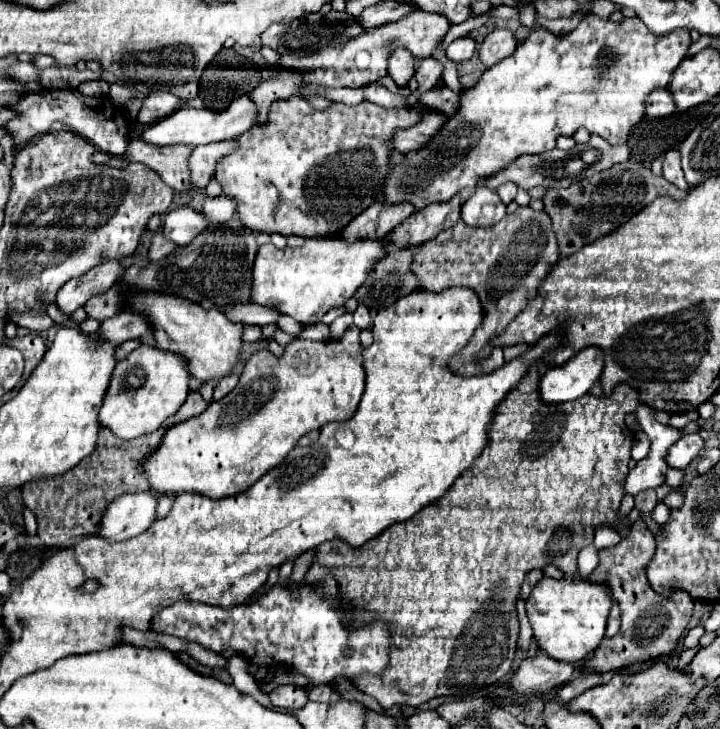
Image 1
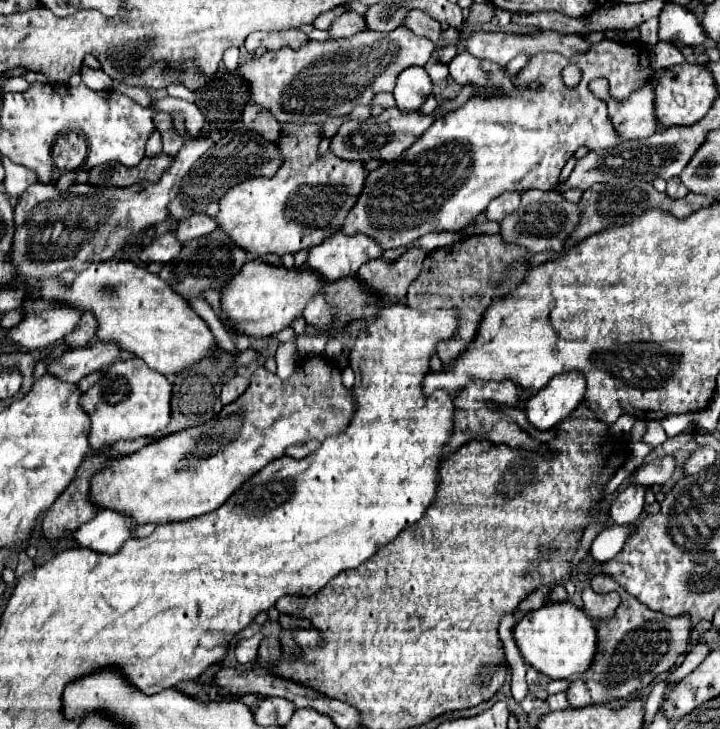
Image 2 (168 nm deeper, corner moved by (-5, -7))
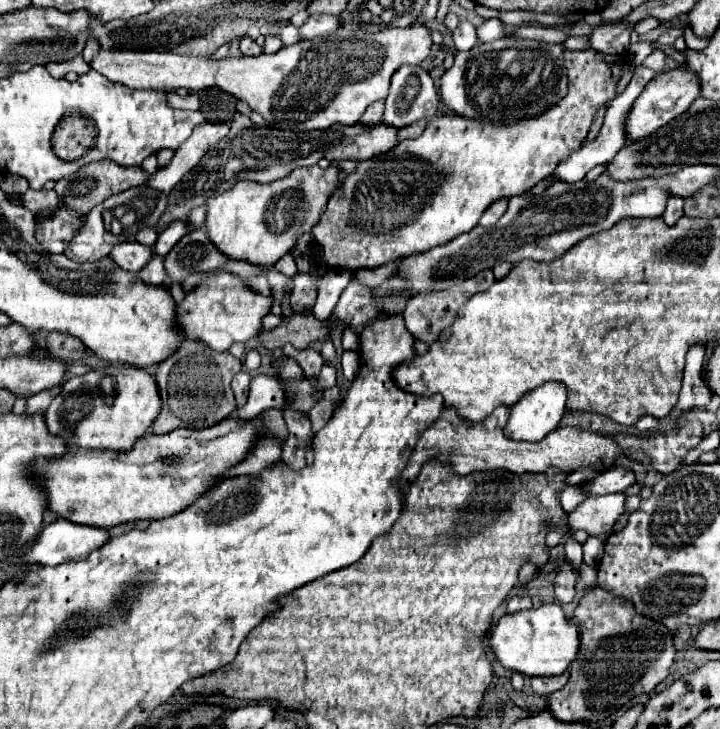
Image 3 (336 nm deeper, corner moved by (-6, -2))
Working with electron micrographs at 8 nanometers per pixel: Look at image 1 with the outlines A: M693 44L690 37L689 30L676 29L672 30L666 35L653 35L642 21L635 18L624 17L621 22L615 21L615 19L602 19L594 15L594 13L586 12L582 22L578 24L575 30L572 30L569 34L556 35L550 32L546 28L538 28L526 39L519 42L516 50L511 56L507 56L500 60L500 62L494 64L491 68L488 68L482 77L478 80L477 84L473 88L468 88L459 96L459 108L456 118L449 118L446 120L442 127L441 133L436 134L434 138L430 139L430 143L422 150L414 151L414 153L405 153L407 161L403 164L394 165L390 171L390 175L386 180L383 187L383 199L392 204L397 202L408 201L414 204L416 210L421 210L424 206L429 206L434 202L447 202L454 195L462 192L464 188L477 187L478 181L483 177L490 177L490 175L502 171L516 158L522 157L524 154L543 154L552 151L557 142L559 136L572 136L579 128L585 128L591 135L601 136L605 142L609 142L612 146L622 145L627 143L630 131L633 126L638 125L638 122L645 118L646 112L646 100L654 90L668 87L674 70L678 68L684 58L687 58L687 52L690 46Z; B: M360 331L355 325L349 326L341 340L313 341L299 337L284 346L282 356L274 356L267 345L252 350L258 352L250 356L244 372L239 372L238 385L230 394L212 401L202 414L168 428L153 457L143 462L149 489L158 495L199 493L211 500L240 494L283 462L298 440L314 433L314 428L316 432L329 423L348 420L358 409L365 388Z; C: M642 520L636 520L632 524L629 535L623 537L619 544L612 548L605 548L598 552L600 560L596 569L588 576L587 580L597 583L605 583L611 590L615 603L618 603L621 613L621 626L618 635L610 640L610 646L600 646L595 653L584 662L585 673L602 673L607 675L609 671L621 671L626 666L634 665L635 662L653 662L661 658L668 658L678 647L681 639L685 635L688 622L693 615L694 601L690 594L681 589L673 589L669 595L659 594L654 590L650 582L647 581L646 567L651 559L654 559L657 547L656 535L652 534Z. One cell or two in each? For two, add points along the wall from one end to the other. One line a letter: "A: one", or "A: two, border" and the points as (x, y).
A: one
B: one
C: one

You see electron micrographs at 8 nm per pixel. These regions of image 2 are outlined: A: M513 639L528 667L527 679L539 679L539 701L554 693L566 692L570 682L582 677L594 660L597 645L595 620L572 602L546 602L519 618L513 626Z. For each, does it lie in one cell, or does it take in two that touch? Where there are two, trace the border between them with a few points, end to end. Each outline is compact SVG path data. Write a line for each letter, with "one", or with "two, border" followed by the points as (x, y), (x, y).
A: two, border (533, 669), (553, 679), (570, 681)

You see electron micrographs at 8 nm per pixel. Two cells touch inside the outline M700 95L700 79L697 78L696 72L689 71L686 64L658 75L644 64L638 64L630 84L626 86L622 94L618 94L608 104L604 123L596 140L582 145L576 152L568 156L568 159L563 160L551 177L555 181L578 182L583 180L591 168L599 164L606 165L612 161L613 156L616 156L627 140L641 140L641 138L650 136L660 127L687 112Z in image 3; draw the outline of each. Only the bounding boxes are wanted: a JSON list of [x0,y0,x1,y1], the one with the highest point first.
[[551,64,656,182],[627,64,700,140]]

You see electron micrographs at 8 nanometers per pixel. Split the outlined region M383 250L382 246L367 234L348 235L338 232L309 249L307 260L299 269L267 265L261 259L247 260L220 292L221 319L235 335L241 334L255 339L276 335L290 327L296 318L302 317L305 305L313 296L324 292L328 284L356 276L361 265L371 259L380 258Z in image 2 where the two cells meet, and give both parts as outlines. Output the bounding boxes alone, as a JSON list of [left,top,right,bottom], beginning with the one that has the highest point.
[[302,233,384,284],[220,259,326,339]]

